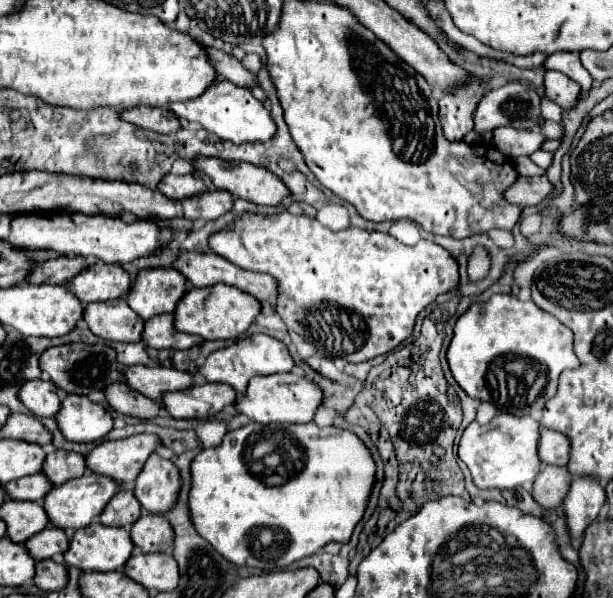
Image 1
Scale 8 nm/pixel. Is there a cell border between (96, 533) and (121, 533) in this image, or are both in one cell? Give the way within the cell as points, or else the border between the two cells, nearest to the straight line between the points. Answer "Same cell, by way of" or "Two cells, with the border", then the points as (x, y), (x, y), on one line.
Same cell, by way of (109, 534)

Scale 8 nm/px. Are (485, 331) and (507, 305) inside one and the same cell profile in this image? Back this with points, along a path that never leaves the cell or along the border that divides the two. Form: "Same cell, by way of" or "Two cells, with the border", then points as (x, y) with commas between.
Same cell, by way of (490, 313)

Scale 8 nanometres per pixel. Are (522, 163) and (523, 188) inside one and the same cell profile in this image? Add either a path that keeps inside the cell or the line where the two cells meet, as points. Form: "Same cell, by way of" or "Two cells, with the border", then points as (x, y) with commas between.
Two cells, with the border (520, 175), (526, 177), (545, 175)

